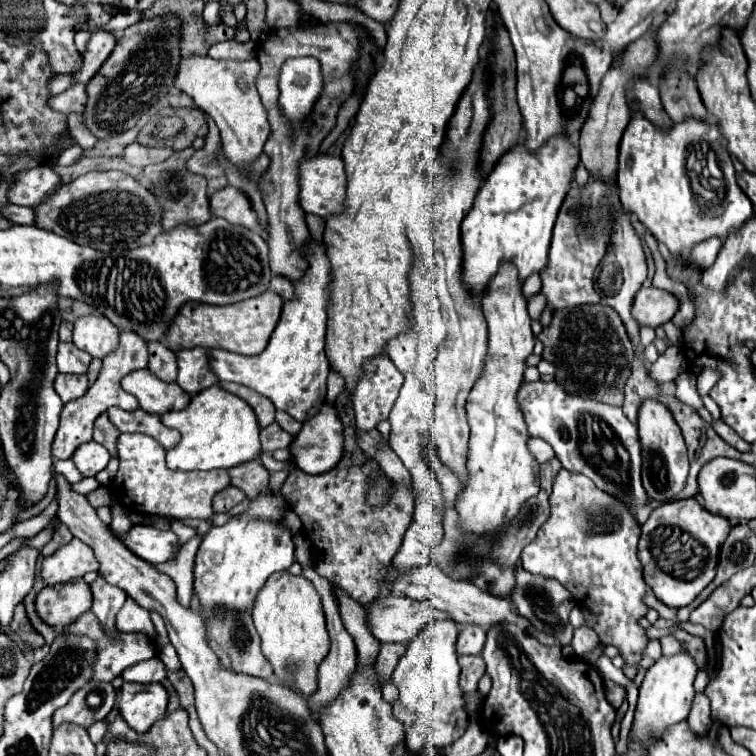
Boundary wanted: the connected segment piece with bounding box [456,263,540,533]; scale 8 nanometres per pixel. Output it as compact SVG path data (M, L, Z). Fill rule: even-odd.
M504 263L482 297L482 311L488 321L488 357L480 381L474 385L466 411L472 429L468 449L468 487L456 501L460 525L472 533L488 533L512 519L520 505L538 493L538 463L528 449L530 433L520 413L516 393L524 381L526 359L534 349L534 335L518 273Z

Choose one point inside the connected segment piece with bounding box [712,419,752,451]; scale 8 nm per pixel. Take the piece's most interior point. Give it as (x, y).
(727, 433)

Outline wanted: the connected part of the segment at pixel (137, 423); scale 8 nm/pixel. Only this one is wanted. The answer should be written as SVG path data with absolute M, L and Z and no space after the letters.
M112 407L108 409L108 417L114 423L114 427L120 433L144 433L154 437L166 451L176 445L176 441L180 441L180 433L176 433L174 429L168 429L158 415L150 415L142 409L136 411L124 411L120 407Z

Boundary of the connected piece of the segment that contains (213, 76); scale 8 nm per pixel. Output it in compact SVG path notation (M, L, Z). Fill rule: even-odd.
M190 57L180 61L180 71L176 75L176 87L190 95L196 105L206 111L218 125L226 157L246 173L248 163L252 163L260 153L270 135L270 125L266 121L266 109L260 103L256 91L256 77L260 63L252 61L214 61L210 57Z

